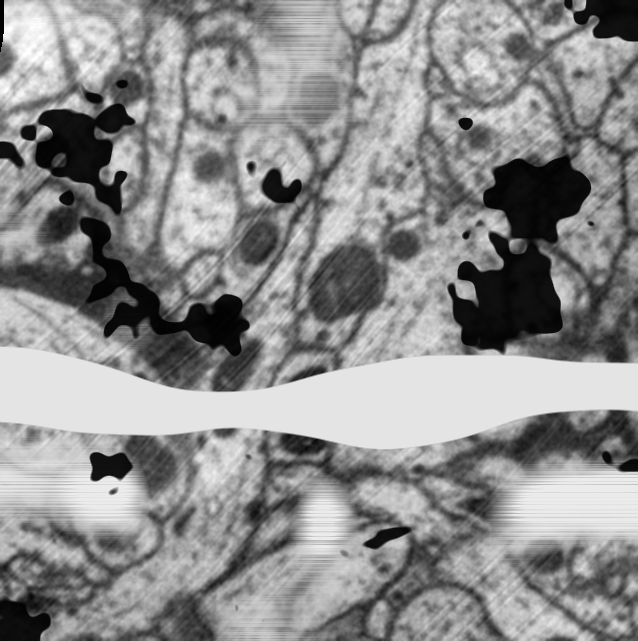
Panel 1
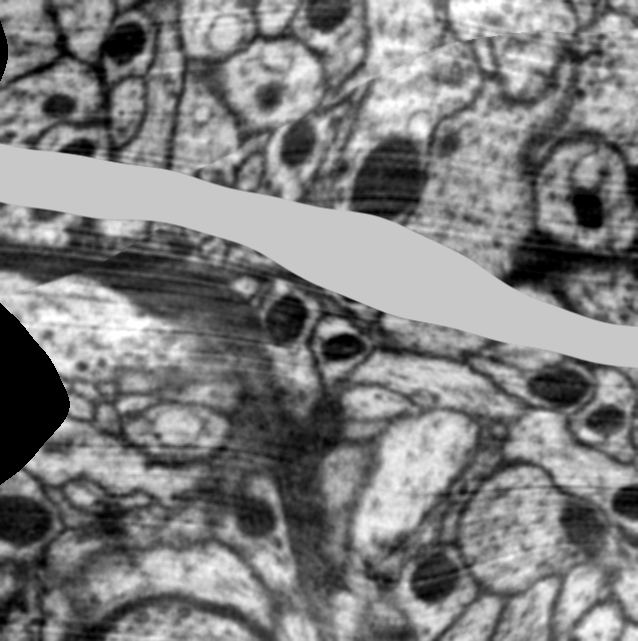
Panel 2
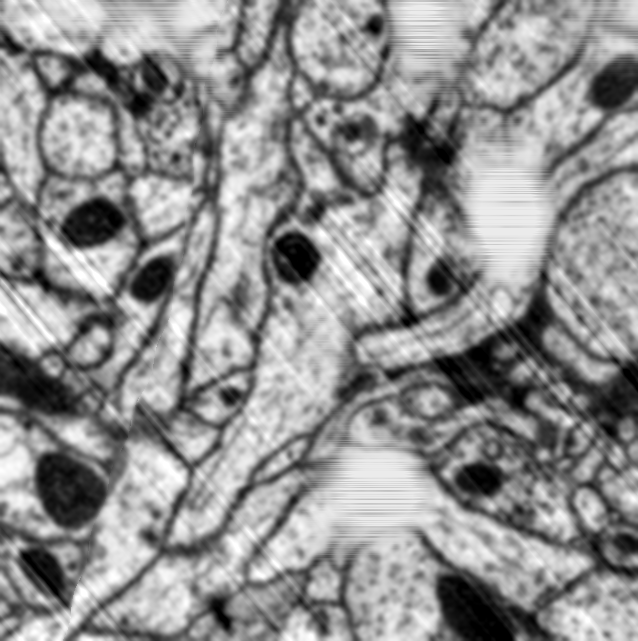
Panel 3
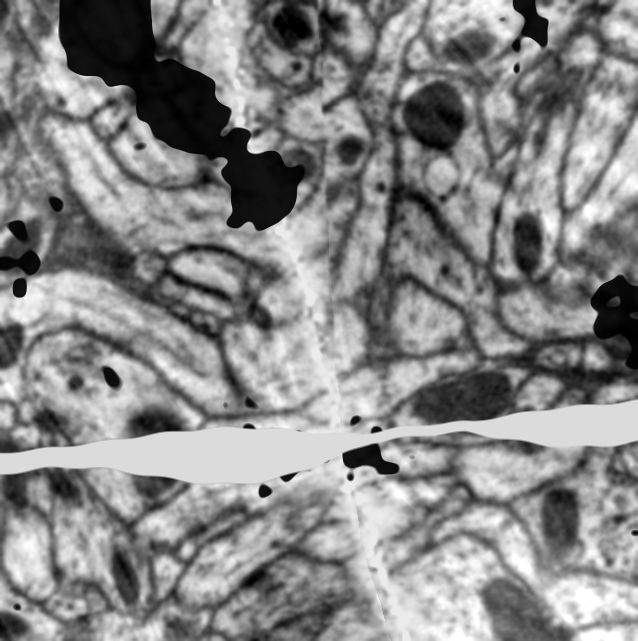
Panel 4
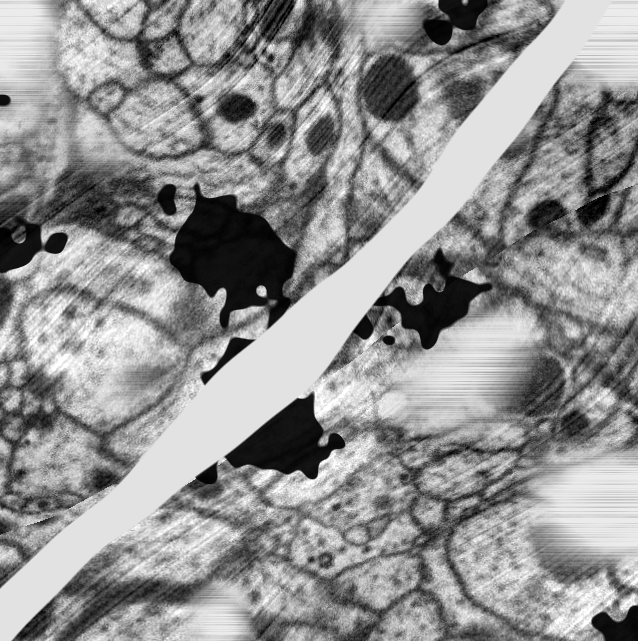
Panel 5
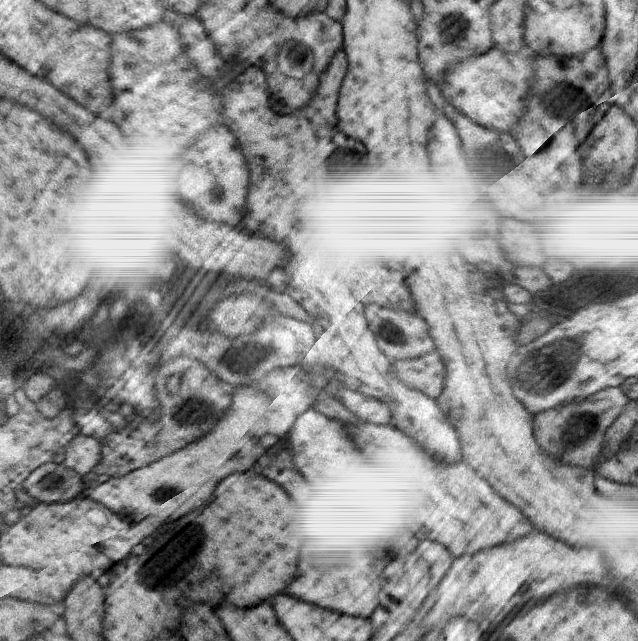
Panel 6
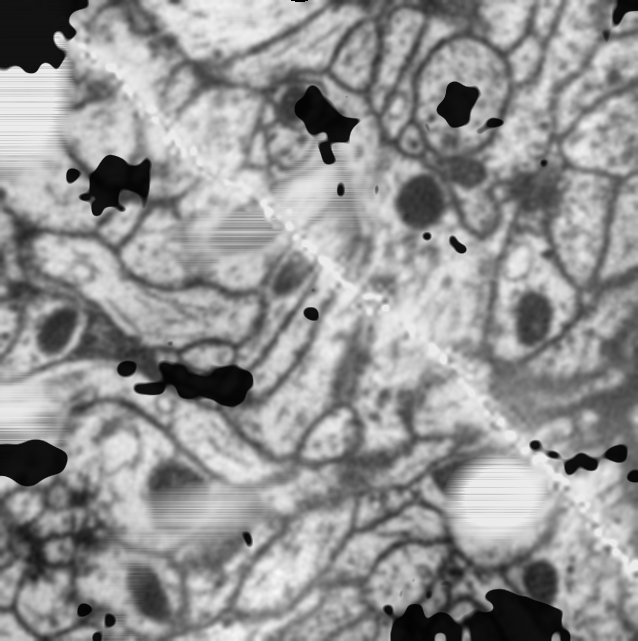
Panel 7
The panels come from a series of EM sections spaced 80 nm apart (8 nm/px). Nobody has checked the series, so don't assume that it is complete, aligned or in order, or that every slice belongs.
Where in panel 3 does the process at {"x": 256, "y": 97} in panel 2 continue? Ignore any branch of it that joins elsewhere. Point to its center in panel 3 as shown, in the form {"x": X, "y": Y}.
{"x": 161, "y": 203}

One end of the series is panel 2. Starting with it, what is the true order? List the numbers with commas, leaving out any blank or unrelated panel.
2, 1, 6, 3, 7, 4, 5

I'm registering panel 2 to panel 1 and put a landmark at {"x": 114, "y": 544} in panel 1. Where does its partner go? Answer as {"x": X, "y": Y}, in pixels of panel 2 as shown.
{"x": 180, "y": 448}

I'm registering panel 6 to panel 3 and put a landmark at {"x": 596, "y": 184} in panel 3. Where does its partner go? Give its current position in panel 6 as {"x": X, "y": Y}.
{"x": 14, "y": 111}

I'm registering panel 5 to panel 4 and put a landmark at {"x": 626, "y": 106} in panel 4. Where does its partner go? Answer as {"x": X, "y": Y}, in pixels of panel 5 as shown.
{"x": 628, "y": 132}

